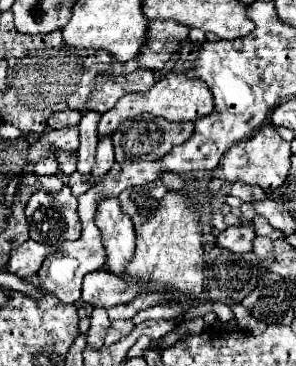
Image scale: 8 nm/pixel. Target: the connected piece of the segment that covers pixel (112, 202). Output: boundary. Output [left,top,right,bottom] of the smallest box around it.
[96,198,134,278]

